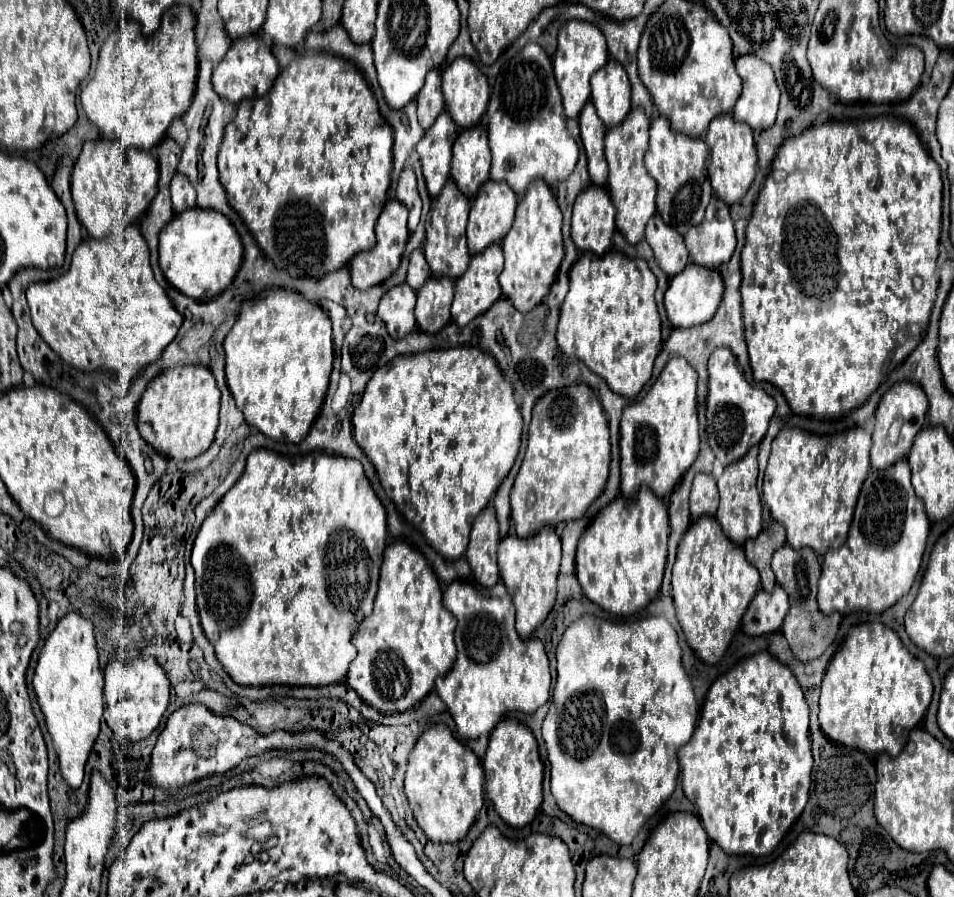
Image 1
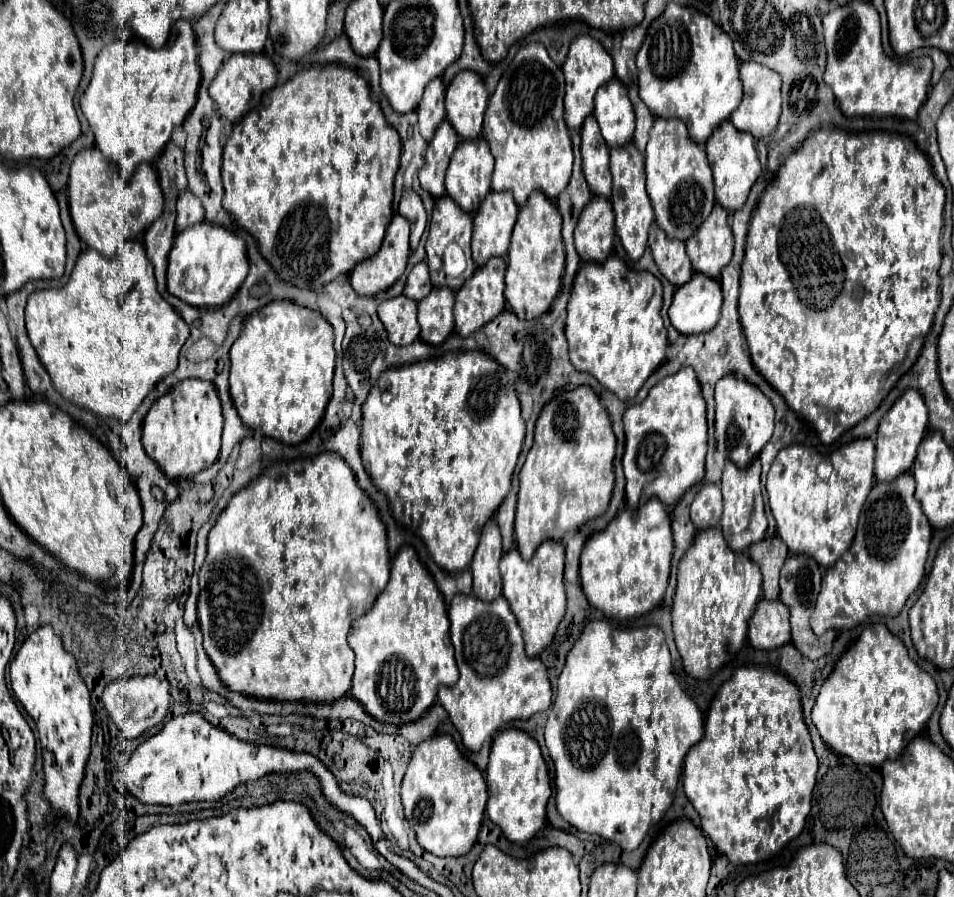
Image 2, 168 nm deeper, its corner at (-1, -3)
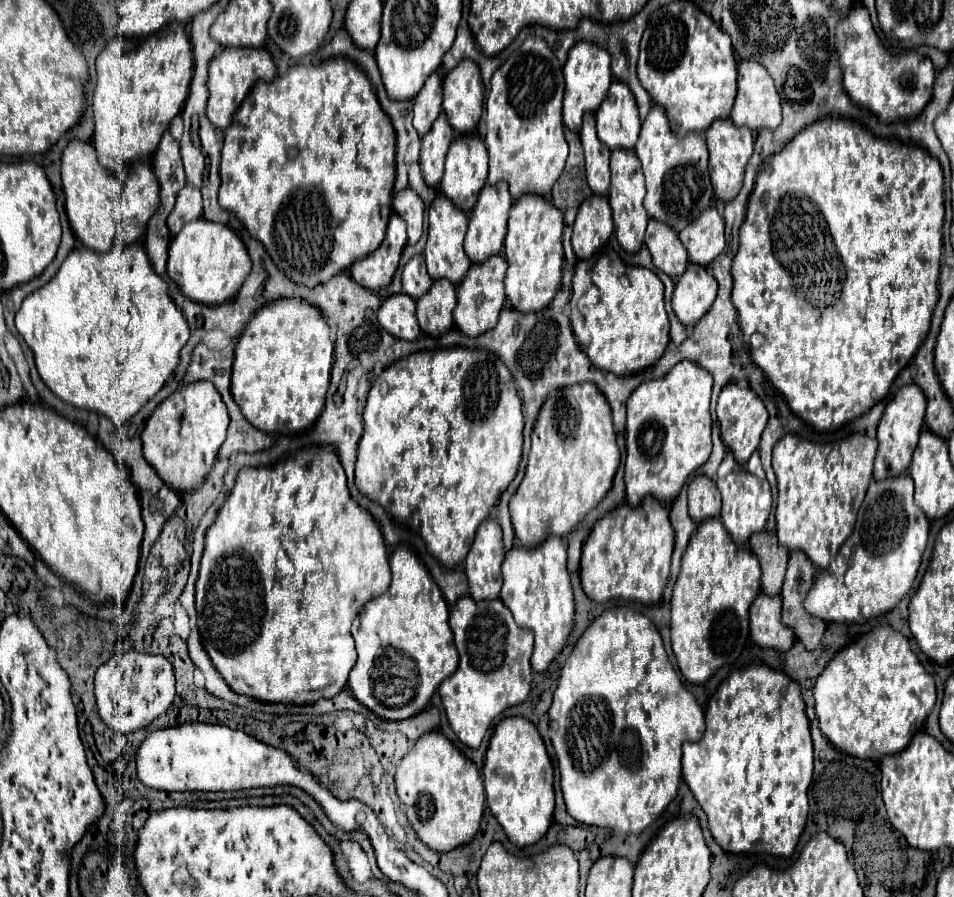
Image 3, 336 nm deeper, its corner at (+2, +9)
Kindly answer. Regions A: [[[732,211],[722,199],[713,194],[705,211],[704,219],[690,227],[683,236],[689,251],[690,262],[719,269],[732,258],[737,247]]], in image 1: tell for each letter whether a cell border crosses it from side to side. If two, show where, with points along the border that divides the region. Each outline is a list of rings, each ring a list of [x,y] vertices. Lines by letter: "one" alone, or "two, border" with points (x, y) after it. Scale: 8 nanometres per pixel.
A: one

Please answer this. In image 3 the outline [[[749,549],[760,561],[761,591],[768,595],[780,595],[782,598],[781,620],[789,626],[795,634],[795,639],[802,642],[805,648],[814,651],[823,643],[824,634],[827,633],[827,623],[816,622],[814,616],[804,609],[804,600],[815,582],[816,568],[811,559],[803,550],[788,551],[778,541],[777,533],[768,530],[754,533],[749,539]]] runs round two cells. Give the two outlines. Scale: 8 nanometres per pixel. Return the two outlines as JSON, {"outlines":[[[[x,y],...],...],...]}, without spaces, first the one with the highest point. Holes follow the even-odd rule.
{"outlines":[[[[766,529],[754,533],[748,547],[760,561],[761,591],[768,595],[780,595],[790,551],[780,544],[775,531]]],[[[792,550],[785,570],[785,578],[781,586],[780,597],[782,598],[781,620],[784,625],[789,626],[795,634],[795,639],[802,642],[805,648],[814,651],[823,643],[824,634],[827,633],[827,623],[816,622],[814,616],[808,614],[804,609],[804,600],[807,598],[809,590],[815,582],[816,568],[811,559],[803,550]]]]}

